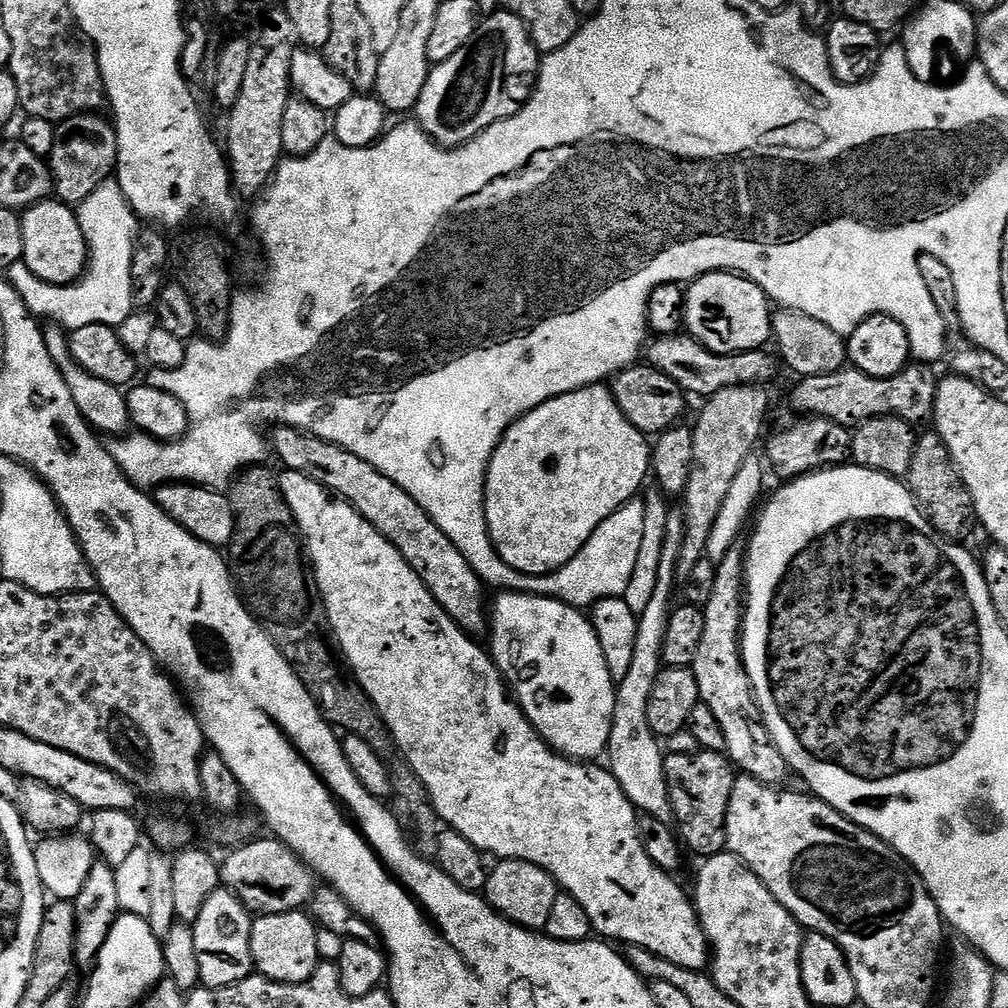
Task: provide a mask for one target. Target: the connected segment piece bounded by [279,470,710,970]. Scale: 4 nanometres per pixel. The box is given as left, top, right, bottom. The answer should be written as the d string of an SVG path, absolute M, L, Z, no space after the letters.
M284 470L279 473L279 478L282 494L294 514L296 527L306 545L307 559L316 573L320 597L324 599L326 606L331 635L334 637L355 683L360 684L364 693L370 698L370 702L374 702L378 714L390 730L392 741L406 758L406 762L410 762L414 774L418 774L418 778L426 786L441 821L451 831L462 834L462 838L466 838L479 852L483 852L489 857L496 856L492 858L500 860L525 860L534 862L534 866L542 866L542 870L549 872L555 878L557 885L563 891L569 892L578 902L578 906L582 906L582 910L586 910L586 918L590 918L593 929L601 937L612 942L620 940L621 945L637 944L650 950L656 956L670 958L670 962L674 962L678 966L697 970L707 969L710 964L710 945L704 927L700 925L700 919L696 916L693 897L689 893L688 896L684 893L684 888L676 881L675 875L663 872L662 869L654 866L654 862L650 862L650 854L646 854L644 843L640 841L640 826L636 807L626 798L626 794L622 794L622 786L618 786L614 774L609 772L607 767L600 765L599 768L599 763L577 762L569 760L566 756L561 756L536 733L536 728L530 723L519 703L515 699L508 700L509 689L506 687L506 681L500 675L500 669L492 661L491 655L485 649L483 652L476 645L479 643L467 632L463 632L449 618L446 610L442 606L438 606L438 602L430 594L430 590L426 590L422 578L418 578L418 574L414 574L414 570L406 562L406 558L402 558L399 550L377 528L370 526L370 522L366 522L366 518L362 518L362 514L358 514L358 510L354 510L352 505L329 492L327 488L323 488L318 482L314 482L314 478L306 478L306 474Z

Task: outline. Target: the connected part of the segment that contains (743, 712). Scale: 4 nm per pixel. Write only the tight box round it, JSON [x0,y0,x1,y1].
[691,543,790,786]

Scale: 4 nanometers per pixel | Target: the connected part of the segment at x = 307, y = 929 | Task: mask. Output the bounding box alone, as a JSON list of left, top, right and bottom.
[250,911,322,984]

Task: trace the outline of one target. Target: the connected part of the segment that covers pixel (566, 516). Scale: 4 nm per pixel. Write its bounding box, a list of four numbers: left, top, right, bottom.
[484,383,649,576]

